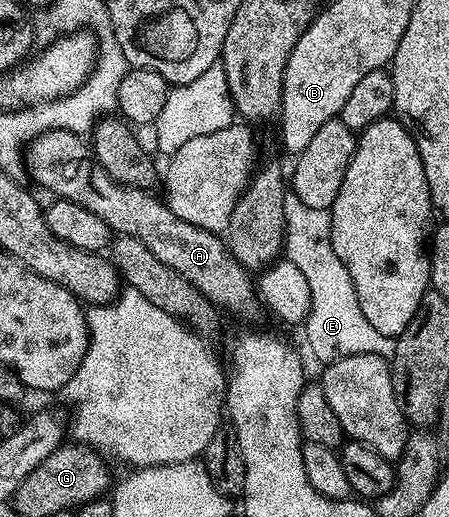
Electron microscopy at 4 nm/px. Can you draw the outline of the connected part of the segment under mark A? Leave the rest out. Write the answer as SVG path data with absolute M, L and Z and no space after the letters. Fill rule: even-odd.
M43 131L37 139L33 139L31 143L27 144L23 162L26 175L28 171L29 177L38 186L53 191L56 199L69 199L82 205L82 209L90 209L90 213L98 213L98 217L102 217L102 221L106 221L106 225L117 236L129 235L142 241L142 245L146 245L146 249L150 249L150 253L154 253L154 257L158 257L158 261L162 261L162 265L170 265L170 269L174 269L182 277L186 277L186 281L190 281L190 285L194 285L194 289L202 292L212 302L213 307L221 312L229 311L232 315L255 313L256 303L258 307L258 291L254 286L253 276L247 267L243 267L232 256L225 240L219 234L177 219L176 214L168 208L167 202L161 201L159 198L156 200L154 196L148 195L152 193L147 190L139 187L127 187L125 183L114 181L114 177L110 177L110 173L106 173L106 169L102 169L102 165L91 158L88 158L89 160L72 159L72 142L74 142L74 136L71 131Z

